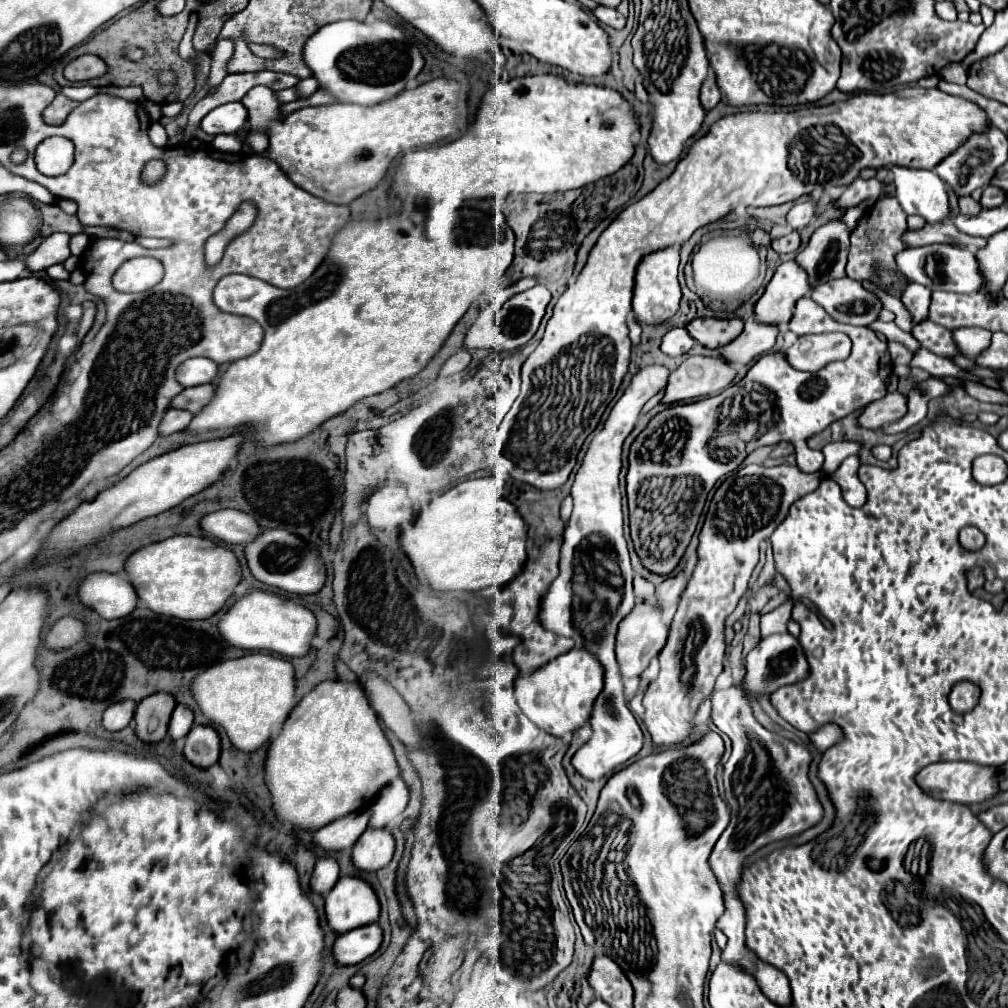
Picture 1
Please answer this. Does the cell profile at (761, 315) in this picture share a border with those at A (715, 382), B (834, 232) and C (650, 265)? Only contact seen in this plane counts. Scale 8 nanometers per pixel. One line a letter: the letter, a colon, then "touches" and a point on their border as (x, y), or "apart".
A: apart
B: touches (803, 271)
C: apart

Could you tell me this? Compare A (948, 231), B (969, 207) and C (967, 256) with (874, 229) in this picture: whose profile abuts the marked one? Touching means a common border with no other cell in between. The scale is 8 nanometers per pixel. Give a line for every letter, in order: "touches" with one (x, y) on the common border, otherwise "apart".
A: touches (901, 237)
B: apart
C: touches (894, 258)

